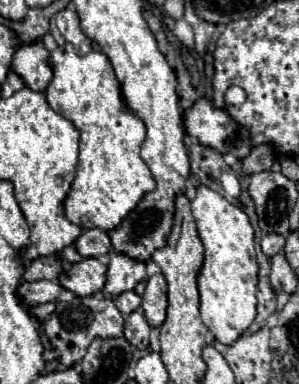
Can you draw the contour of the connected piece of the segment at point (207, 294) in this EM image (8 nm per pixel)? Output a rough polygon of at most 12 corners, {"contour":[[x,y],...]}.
{"contour":[[198,186],[200,316],[232,346],[256,318],[254,228]]}

